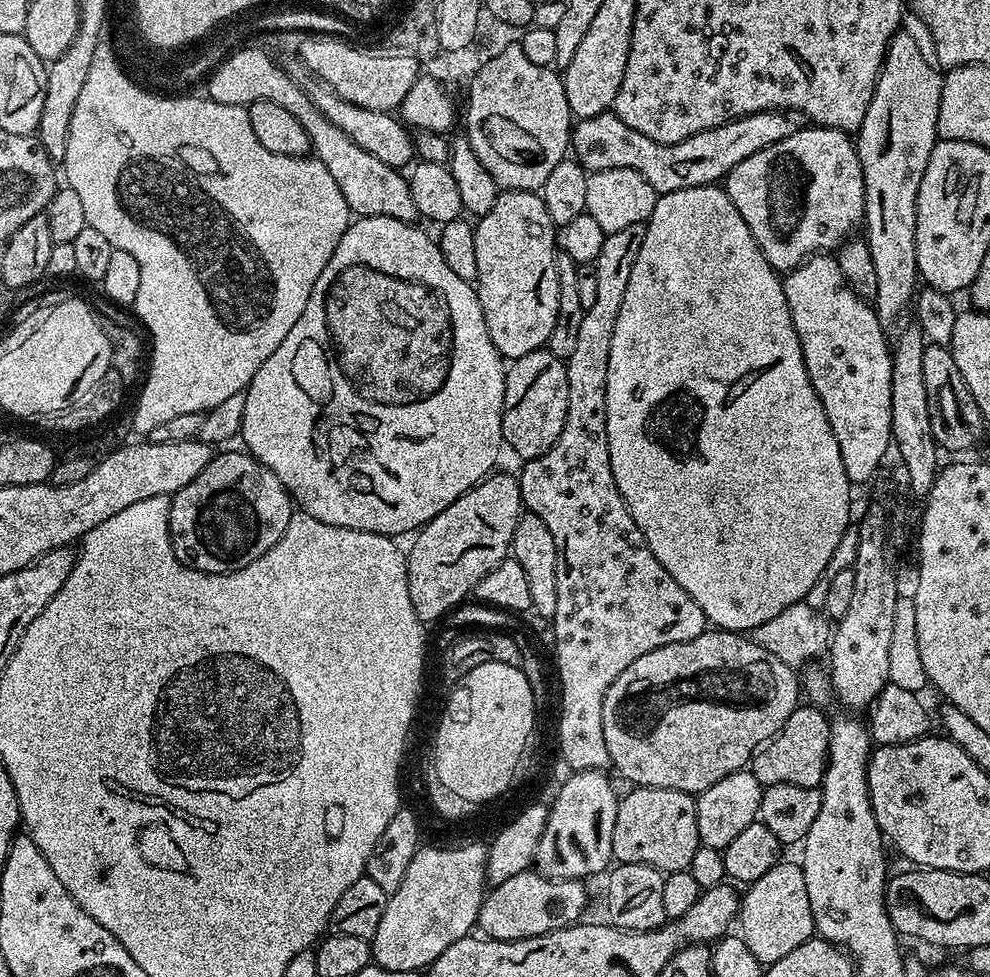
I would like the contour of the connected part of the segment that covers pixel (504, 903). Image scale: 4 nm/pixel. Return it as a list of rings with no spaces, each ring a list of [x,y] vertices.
[[[535,870],[514,874],[514,878],[506,878],[506,882],[495,885],[485,895],[480,907],[479,931],[489,940],[525,940],[559,928],[566,928],[583,917],[580,915],[588,904],[588,892],[584,887],[585,885],[579,880],[551,880]]]

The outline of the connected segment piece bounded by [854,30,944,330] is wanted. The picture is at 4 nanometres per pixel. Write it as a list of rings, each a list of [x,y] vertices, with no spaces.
[[[905,30],[897,31],[884,53],[884,65],[874,94],[870,98],[870,110],[862,118],[862,126],[855,133],[856,153],[862,162],[864,183],[863,239],[870,246],[870,258],[874,258],[874,271],[878,278],[878,294],[874,301],[876,316],[885,330],[892,330],[905,319],[904,311],[911,309],[918,291],[916,271],[916,227],[918,226],[918,186],[922,186],[922,174],[926,174],[926,162],[938,139],[938,106],[942,102],[944,76],[931,59],[924,57],[920,44]]]

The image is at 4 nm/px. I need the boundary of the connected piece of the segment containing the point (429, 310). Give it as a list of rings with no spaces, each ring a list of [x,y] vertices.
[[[361,216],[358,222],[349,225],[344,239],[338,242],[336,255],[330,258],[326,270],[318,274],[314,290],[310,290],[310,302],[306,302],[302,320],[286,338],[282,338],[282,346],[274,350],[272,358],[264,363],[248,385],[248,409],[242,414],[239,434],[241,441],[248,440],[247,451],[278,474],[278,482],[282,482],[299,511],[335,528],[377,532],[380,536],[393,538],[400,538],[403,532],[415,533],[438,514],[449,511],[459,496],[469,492],[497,467],[496,459],[504,444],[502,410],[506,364],[494,342],[490,342],[476,289],[450,270],[446,258],[441,257],[439,243],[416,226],[406,220],[385,216]]]

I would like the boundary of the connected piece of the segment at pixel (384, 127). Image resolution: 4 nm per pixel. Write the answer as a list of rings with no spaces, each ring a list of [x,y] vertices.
[[[313,79],[311,83],[312,85],[307,85],[306,91],[314,106],[318,106],[318,110],[322,110],[322,114],[326,114],[326,118],[330,118],[330,122],[334,122],[338,130],[342,130],[342,134],[354,138],[354,142],[358,142],[362,150],[374,154],[374,158],[379,158],[386,162],[386,166],[397,170],[407,169],[413,163],[416,156],[416,148],[412,145],[413,133],[393,113],[362,110],[362,106],[354,106],[338,98],[338,94],[334,94],[334,90],[330,90],[330,86],[322,81]]]

